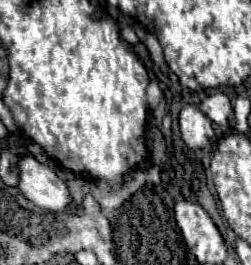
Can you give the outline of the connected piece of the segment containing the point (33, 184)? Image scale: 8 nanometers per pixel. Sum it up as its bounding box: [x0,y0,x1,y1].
[19,155,71,211]

